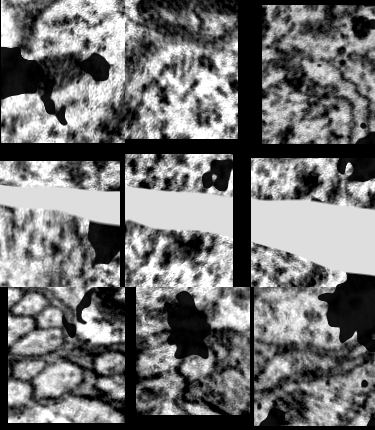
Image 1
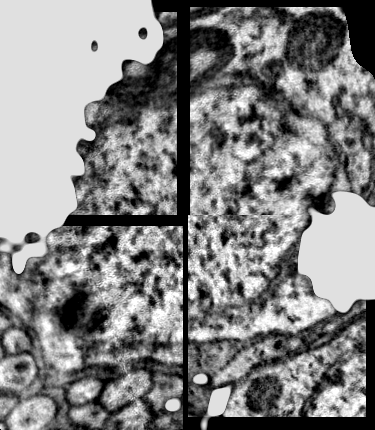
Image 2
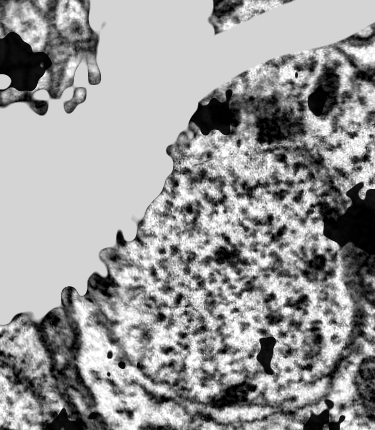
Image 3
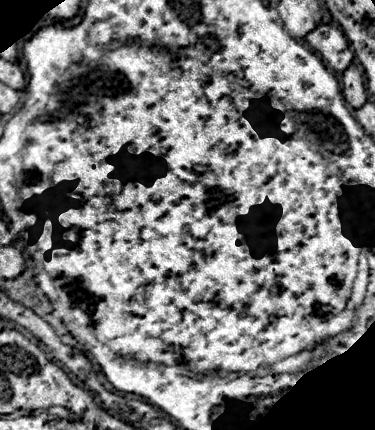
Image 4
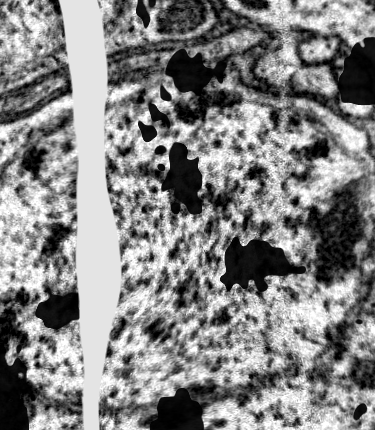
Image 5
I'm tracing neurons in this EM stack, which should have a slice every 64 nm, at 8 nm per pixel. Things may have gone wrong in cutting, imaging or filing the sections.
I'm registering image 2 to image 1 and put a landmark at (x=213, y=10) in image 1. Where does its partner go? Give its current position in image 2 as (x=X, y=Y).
(x=200, y=56)

